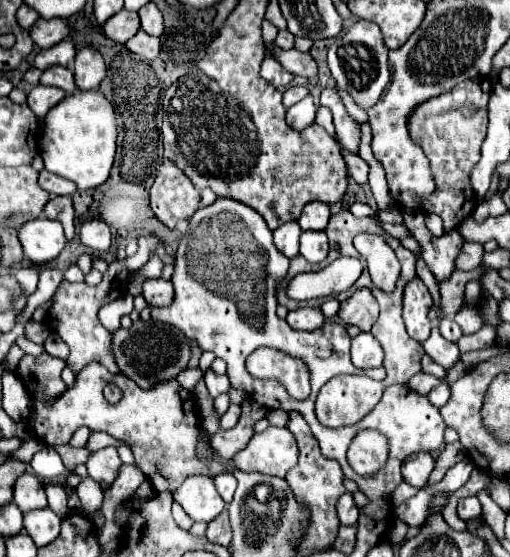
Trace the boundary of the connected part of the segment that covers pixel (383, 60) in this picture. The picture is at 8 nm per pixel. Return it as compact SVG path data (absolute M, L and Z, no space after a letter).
M357 20L349 30L345 30L339 38L335 38L333 44L329 46L327 64L331 68L331 74L337 86L347 90L361 108L373 106L381 98L381 92L385 90L391 78L389 64L387 64L387 52L389 50L383 42L383 34L379 26L367 20Z

